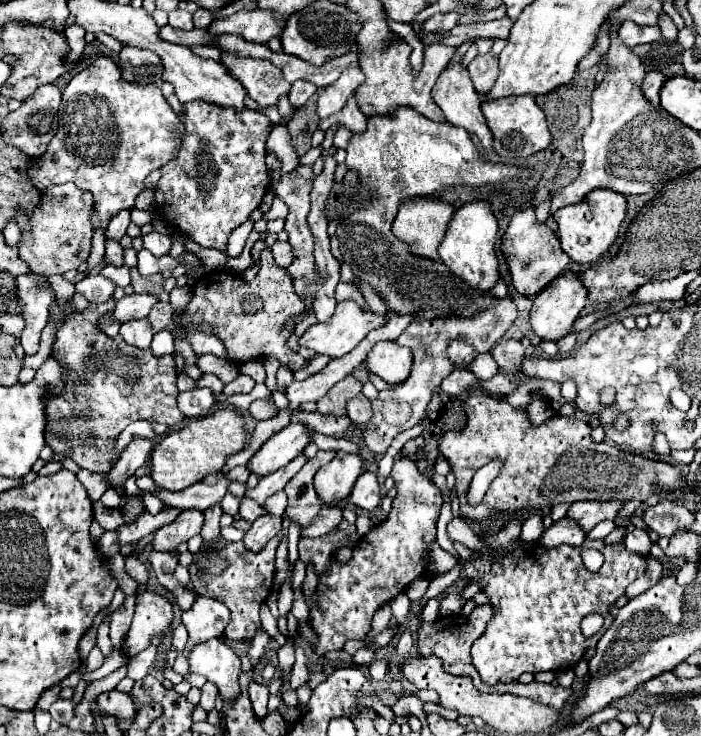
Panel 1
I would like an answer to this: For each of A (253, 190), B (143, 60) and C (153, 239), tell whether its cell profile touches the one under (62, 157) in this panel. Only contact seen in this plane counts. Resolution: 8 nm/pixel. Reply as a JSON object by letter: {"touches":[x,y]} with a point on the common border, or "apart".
{"A":{"touches":[178,144]},"B":{"touches":[135,84]},"C":"apart"}

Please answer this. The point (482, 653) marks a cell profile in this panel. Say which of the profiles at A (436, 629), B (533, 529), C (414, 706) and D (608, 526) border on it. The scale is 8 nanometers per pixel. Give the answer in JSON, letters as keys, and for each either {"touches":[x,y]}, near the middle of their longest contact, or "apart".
{"A":{"touches":[474,642]},"B":{"touches":[520,535]},"C":"apart","D":{"touches":[594,539]}}

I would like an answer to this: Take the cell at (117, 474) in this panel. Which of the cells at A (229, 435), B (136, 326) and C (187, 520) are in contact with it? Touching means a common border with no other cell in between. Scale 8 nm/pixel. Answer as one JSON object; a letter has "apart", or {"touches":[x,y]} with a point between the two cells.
{"A":{"touches":[150,456]},"B":"apart","C":"apart"}

